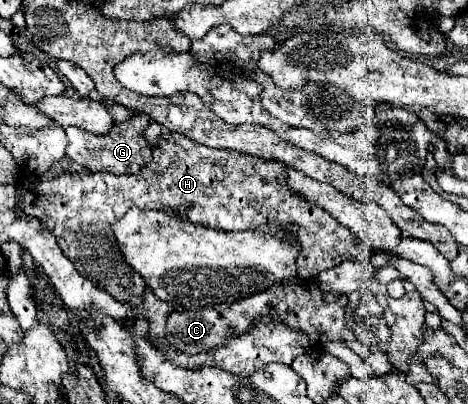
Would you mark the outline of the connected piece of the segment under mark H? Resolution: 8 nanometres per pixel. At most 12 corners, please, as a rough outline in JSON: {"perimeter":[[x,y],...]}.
{"perimeter":[[163,132],[137,176],[17,184],[115,300],[147,288],[111,236],[133,206],[221,230],[297,222],[299,278],[373,250],[285,162]]}

